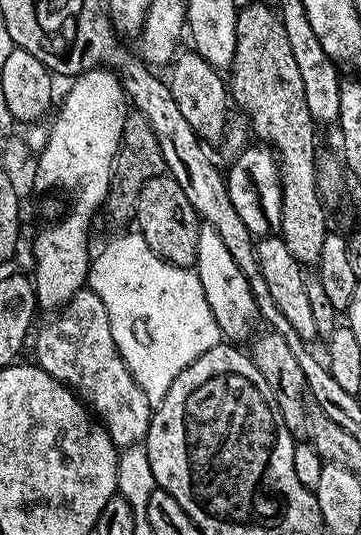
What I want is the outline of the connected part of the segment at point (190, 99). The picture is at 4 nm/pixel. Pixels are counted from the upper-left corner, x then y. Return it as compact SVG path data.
M195 49L182 50L173 59L167 84L174 95L175 104L183 113L184 120L191 125L198 137L206 144L219 144L226 138L227 128L230 126L229 107L231 96L227 86L227 79L218 68L212 67L206 59Z

